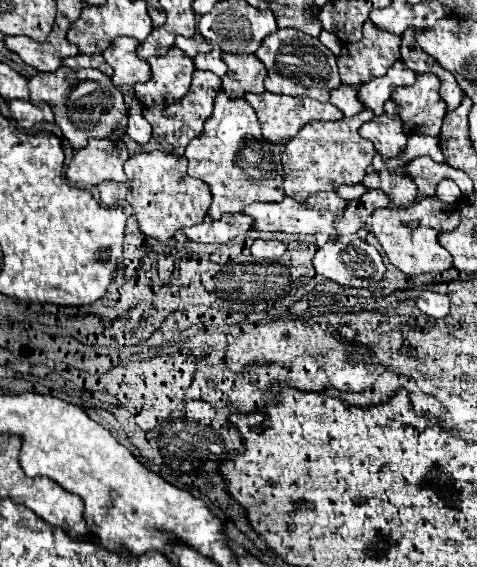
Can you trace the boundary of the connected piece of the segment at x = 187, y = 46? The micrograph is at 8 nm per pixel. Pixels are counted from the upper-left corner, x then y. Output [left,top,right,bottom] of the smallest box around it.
[176,37,212,59]

